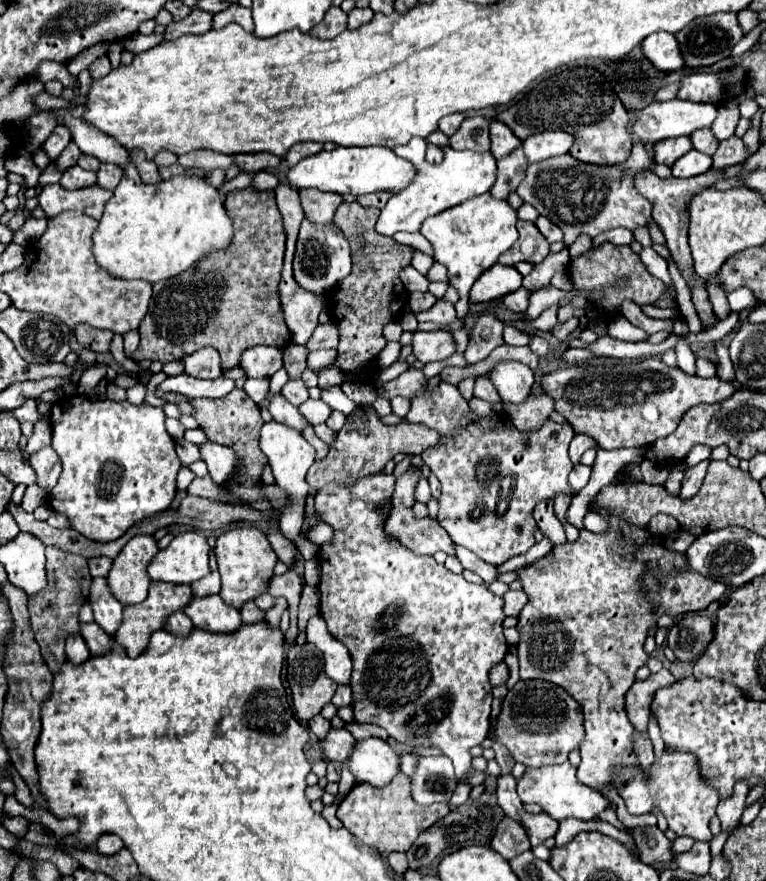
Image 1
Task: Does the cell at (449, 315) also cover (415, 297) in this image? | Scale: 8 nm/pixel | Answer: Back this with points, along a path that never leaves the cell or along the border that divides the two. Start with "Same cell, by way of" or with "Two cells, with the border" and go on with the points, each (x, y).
Two cells, with the border (415, 314), (425, 312), (426, 310), (430, 310), (430, 308), (432, 308), (432, 306), (436, 303), (437, 300)

